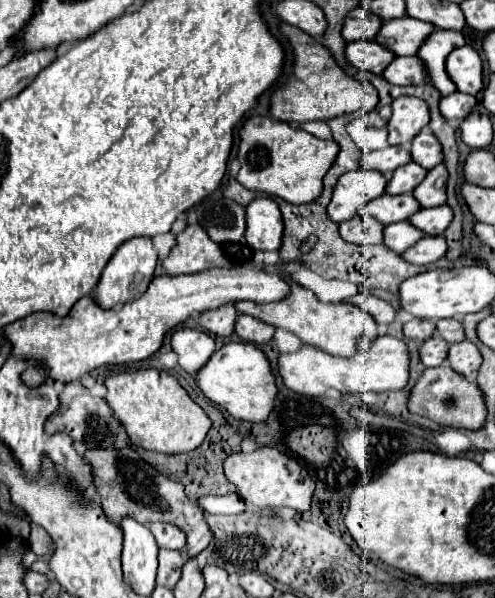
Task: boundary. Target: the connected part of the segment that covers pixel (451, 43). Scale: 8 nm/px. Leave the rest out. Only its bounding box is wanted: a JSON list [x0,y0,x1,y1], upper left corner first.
[419,29,465,95]

